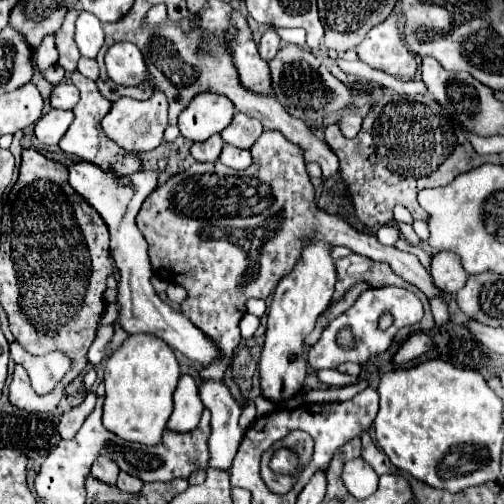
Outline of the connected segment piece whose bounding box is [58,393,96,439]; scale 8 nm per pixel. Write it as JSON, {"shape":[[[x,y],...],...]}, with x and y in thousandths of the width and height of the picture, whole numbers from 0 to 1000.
{"shape":[[[175,780],[171,796],[151,808],[151,812],[139,812],[135,819],[123,823],[119,831],[119,843],[115,843],[115,855],[123,863],[123,871],[143,871],[151,863],[151,855],[163,847],[167,831],[179,823],[179,815],[187,812],[187,800],[190,800],[190,780]]]}

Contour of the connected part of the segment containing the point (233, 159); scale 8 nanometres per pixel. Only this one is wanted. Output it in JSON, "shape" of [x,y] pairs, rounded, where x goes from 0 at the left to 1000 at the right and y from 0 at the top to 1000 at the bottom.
{"shape":[[[444,288],[437,319],[460,335],[492,335],[500,327],[500,308],[496,300],[484,300],[460,288]]]}

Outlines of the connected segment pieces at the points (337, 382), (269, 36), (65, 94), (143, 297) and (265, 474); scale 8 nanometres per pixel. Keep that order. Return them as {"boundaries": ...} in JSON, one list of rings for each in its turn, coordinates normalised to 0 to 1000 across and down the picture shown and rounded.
{"boundaries":[[[[637,732],[629,738],[633,754],[653,768],[679,768],[710,760],[710,748],[679,742],[667,732]]],[[[536,54],[536,58],[528,58],[528,65],[520,69],[520,77],[512,85],[512,105],[520,109],[524,121],[540,121],[544,109],[552,105],[552,97],[556,97],[556,73],[552,73],[548,58]]],[[[123,161],[103,173],[99,208],[107,216],[143,216],[155,204],[155,177],[139,161]]],[[[331,315],[313,319],[312,339],[274,339],[258,347],[234,347],[222,339],[202,339],[194,327],[155,319],[139,331],[135,363],[143,375],[163,387],[206,435],[218,458],[218,498],[226,510],[226,522],[238,538],[238,565],[234,565],[234,605],[238,605],[238,645],[262,665],[262,661],[298,661],[329,677],[337,688],[365,700],[373,712],[381,712],[393,724],[421,720],[437,700],[433,688],[401,661],[393,649],[385,649],[365,625],[345,617],[337,605],[329,605],[310,581],[298,562],[298,550],[306,546],[298,514],[294,514],[294,482],[286,466],[270,450],[270,427],[286,403],[286,395],[310,375],[317,343],[331,329]]],[[[544,883],[540,891],[532,891],[524,903],[520,903],[520,923],[516,923],[516,942],[520,942],[520,950],[524,950],[524,958],[528,958],[528,966],[540,974],[540,978],[552,978],[552,982],[563,982],[567,974],[575,974],[575,966],[583,962],[583,950],[575,950],[575,946],[563,946],[563,942],[548,942],[548,938],[540,938],[540,931],[532,927],[532,915],[536,915],[536,907],[540,907],[540,899],[548,895],[552,887]]]]}

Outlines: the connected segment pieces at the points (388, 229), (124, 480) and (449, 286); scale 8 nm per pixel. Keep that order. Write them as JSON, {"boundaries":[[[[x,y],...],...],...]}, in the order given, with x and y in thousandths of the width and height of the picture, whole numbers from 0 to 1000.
{"boundaries":[[[[758,446],[750,458],[746,458],[746,470],[758,486],[782,486],[790,474],[794,474],[794,458],[786,446]]],[[[238,938],[234,942],[234,970],[246,978],[274,978],[282,970],[282,954],[274,946],[262,946],[254,938]]],[[[877,498],[877,502],[857,506],[853,546],[861,554],[861,565],[877,581],[905,581],[905,577],[913,577],[921,569],[925,554],[929,554],[929,542],[913,526],[909,506],[901,506],[893,498]]]]}

